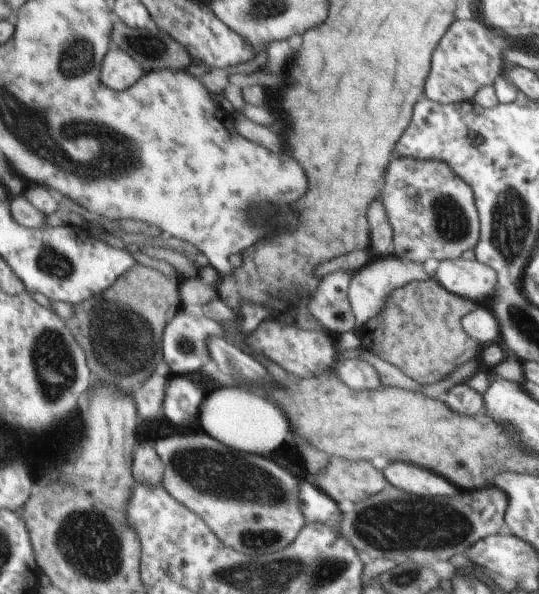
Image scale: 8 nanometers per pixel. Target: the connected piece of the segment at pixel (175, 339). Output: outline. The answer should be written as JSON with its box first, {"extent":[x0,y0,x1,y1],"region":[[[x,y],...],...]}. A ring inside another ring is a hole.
{"extent":[164,309,229,376],"region":[[[179,309],[177,314],[173,316],[173,320],[169,320],[168,326],[164,332],[164,354],[165,354],[165,369],[169,376],[177,376],[181,374],[193,374],[199,368],[203,368],[209,362],[209,352],[207,352],[207,338],[226,338],[229,336],[229,331],[223,328],[221,323],[203,316],[193,316],[187,314],[182,309]]]}

